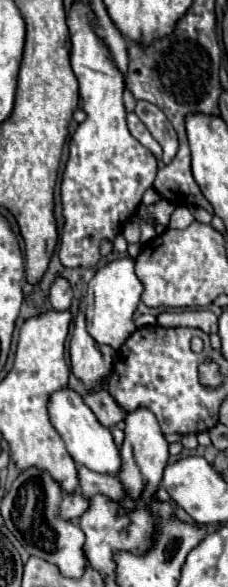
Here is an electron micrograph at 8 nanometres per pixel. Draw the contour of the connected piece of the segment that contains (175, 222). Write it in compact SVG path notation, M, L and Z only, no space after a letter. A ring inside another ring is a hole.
M177 207L177 209L173 211L173 215L171 215L169 227L171 227L171 229L185 229L185 227L189 227L193 221L195 221L195 217L193 217L193 213L191 213L187 207Z

